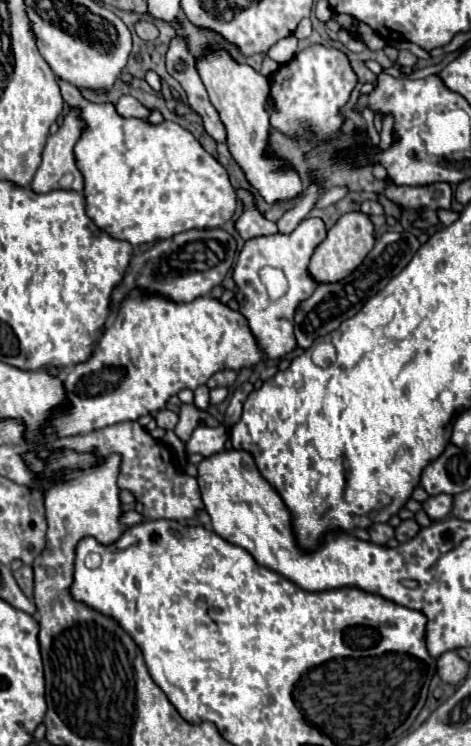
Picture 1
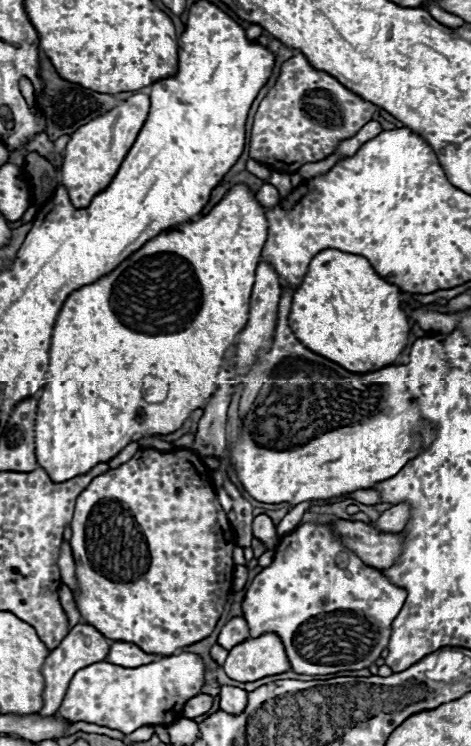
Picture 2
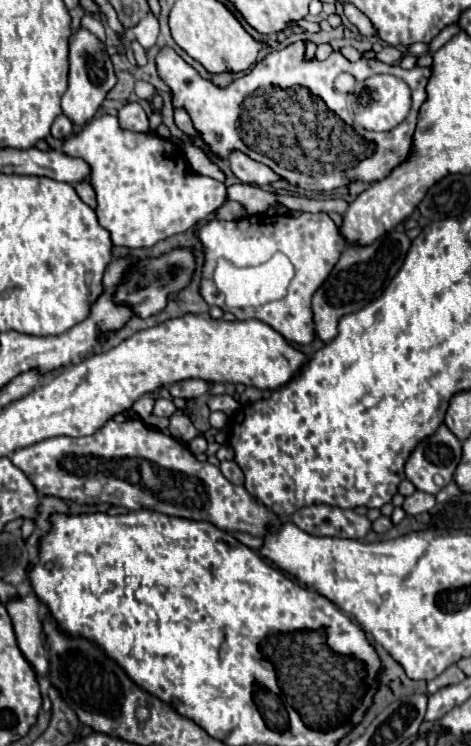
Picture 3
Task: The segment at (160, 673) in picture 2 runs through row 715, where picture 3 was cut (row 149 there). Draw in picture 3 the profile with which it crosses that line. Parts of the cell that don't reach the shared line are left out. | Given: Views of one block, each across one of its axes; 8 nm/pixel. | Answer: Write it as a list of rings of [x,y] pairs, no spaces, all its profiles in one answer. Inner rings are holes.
[[[112,114],[92,118],[82,128],[82,132],[74,134],[70,140],[64,140],[60,152],[72,158],[80,158],[90,166],[90,184],[96,192],[98,202],[96,216],[100,226],[112,234],[114,246],[126,246],[130,250],[152,248],[164,238],[194,228],[226,202],[226,186],[214,178],[192,174],[182,148],[178,148],[170,140],[160,138],[154,132],[124,130],[118,122],[118,116]]]

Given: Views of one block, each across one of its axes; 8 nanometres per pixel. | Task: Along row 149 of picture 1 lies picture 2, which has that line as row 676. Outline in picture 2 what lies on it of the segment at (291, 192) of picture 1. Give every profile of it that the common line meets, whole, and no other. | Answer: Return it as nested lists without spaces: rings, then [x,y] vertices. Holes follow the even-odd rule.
[[[264,634],[264,636],[258,636],[256,640],[248,638],[242,644],[234,646],[228,652],[228,658],[226,658],[226,662],[224,662],[222,668],[224,668],[224,672],[232,680],[238,680],[238,682],[254,682],[254,680],[260,680],[264,676],[274,676],[274,674],[288,672],[290,670],[290,664],[288,664],[288,658],[286,658],[286,652],[284,652],[284,646],[280,642],[280,638],[276,634]]]

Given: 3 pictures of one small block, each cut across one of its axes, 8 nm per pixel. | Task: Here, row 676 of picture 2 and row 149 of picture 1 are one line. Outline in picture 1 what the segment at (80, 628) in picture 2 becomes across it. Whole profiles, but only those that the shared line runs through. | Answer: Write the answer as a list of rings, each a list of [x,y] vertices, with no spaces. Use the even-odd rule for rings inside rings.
[[[78,110],[64,118],[64,124],[56,134],[52,134],[42,152],[42,164],[30,184],[36,192],[52,192],[52,190],[74,190],[82,192],[84,180],[74,162],[74,144],[78,142],[84,130],[84,122],[78,118]]]

